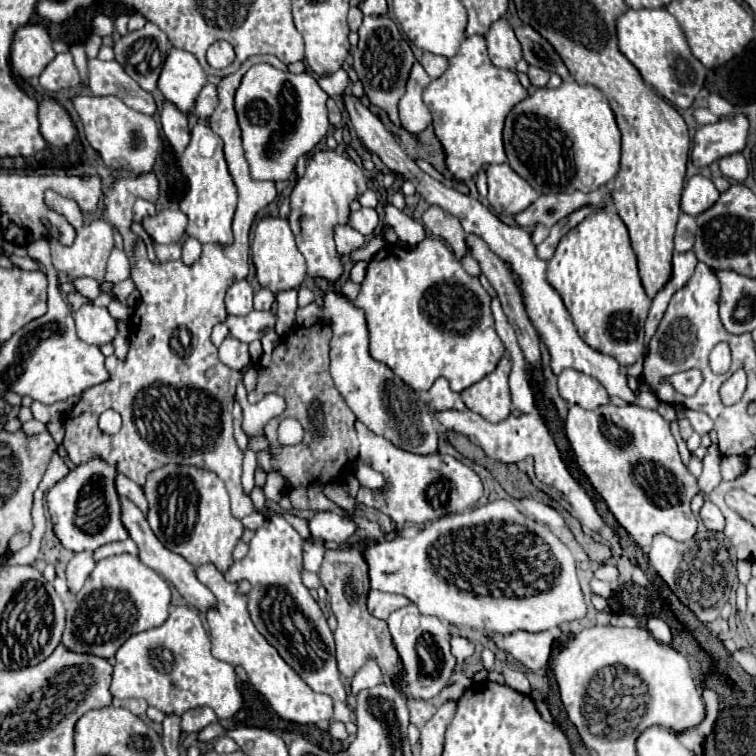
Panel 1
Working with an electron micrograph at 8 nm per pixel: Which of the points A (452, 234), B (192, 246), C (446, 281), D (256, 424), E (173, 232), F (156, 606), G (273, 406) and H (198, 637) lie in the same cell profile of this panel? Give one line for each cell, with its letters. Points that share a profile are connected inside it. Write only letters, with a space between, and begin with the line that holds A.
A
B
C
D G
E
F
H

